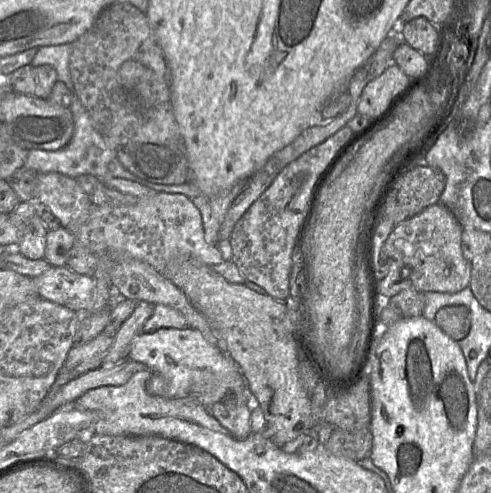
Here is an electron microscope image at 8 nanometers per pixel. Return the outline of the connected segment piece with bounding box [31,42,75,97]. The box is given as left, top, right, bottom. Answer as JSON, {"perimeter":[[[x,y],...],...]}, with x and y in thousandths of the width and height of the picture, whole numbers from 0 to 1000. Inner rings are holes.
{"perimeter":[[[149,85],[122,91],[84,93],[77,97],[73,112],[69,114],[63,126],[67,134],[81,134],[81,132],[106,134],[114,142],[116,162],[122,162],[132,168],[132,172],[145,187],[145,197],[147,187],[151,187],[153,183],[143,148],[143,112],[147,103],[149,103]]]}

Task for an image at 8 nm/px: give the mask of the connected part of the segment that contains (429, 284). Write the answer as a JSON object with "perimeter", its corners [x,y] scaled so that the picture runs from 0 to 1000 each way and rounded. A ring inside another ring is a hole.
{"perimeter":[[[888,412],[807,456],[782,495],[782,511],[790,521],[807,527],[817,544],[831,544],[833,566],[851,590],[929,594],[955,580],[959,558],[959,533],[943,519],[941,467],[921,430],[904,416]]]}

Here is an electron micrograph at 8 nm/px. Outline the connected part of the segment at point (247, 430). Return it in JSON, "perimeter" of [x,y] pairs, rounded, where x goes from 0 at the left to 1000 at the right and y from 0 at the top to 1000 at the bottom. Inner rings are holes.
{"perimeter":[[[460,809],[438,817],[428,836],[477,886],[499,890],[511,880],[511,834],[503,822],[479,819],[473,809]]]}

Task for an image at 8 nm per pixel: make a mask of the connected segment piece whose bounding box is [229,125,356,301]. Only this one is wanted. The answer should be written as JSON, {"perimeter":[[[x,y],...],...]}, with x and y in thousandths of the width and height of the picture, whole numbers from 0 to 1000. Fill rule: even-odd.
{"perimeter":[[[707,254],[660,288],[587,333],[479,454],[466,489],[473,529],[499,568],[534,582],[544,598],[580,611],[589,600],[599,487],[619,438],[633,383],[690,300],[723,270]]]}

